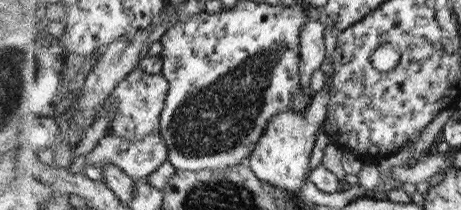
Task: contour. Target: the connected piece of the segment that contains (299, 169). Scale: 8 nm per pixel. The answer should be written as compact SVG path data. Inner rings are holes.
M324 87L319 93L314 93L312 102L303 114L298 114L291 108L274 116L268 131L261 138L260 145L248 160L249 165L263 181L268 181L273 184L273 187L291 193L298 193L305 185L305 180L311 173L308 167L311 151L315 145L315 134L322 126L329 109L329 95L326 89L328 88Z

